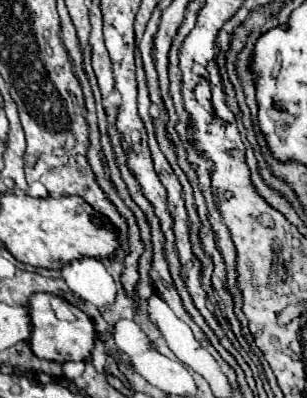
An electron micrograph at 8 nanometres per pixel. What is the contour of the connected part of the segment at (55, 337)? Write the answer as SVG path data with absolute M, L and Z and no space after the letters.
M37 292L29 298L27 302L29 308L29 318L31 318L31 336L29 336L29 348L37 358L45 358L45 360L53 360L53 362L69 362L69 360L87 360L89 352L95 346L97 334L95 334L95 324L91 322L91 318L81 312L79 308L69 306L73 320L59 320L51 308L51 294L43 294Z

